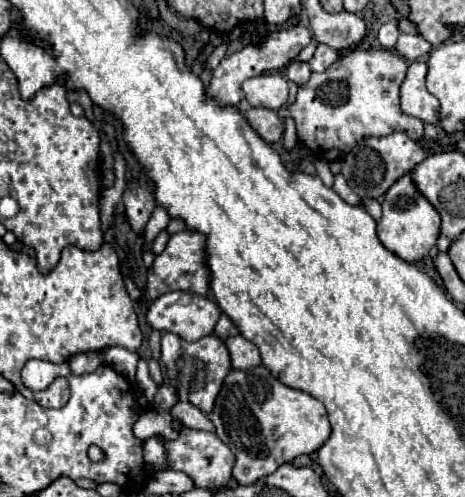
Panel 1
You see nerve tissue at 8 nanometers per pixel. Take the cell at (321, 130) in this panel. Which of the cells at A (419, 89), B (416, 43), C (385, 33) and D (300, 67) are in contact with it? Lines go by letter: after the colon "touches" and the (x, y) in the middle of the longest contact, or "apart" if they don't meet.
A: touches (399, 99)
B: touches (401, 56)
C: touches (386, 48)
D: touches (307, 80)

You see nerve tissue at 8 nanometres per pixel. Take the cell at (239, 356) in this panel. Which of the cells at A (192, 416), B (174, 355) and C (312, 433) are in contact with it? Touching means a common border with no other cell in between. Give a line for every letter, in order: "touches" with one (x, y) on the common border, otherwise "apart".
A: apart
B: touches (228, 354)
C: touches (247, 368)

